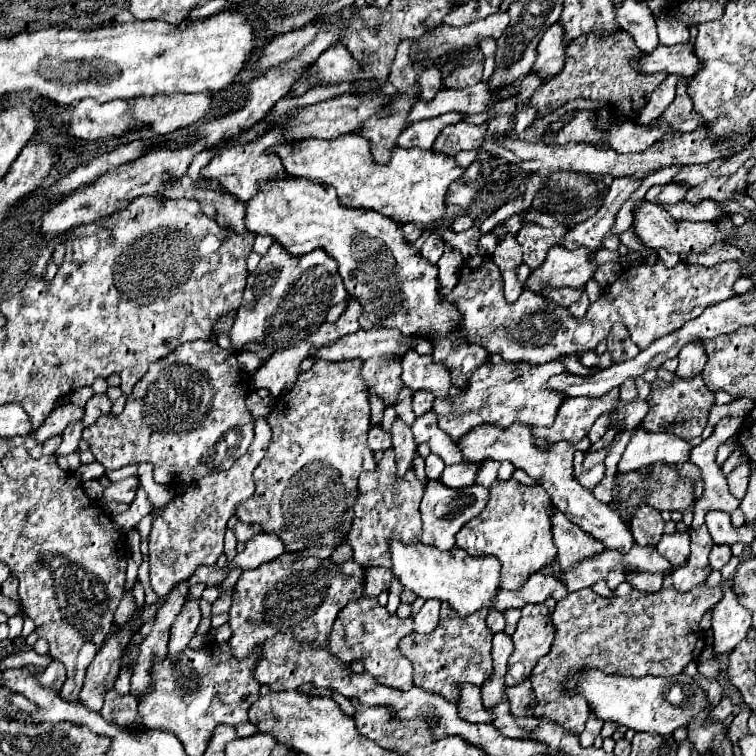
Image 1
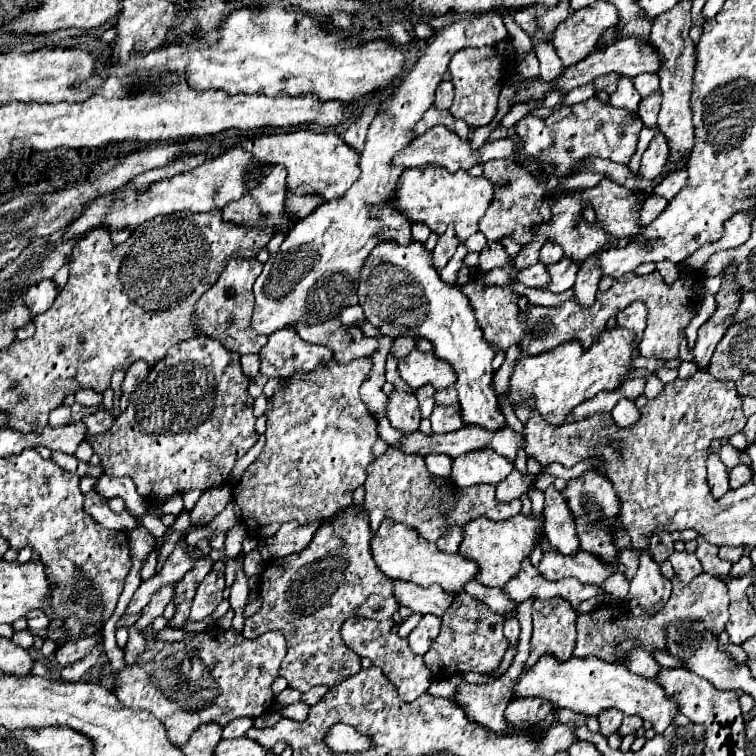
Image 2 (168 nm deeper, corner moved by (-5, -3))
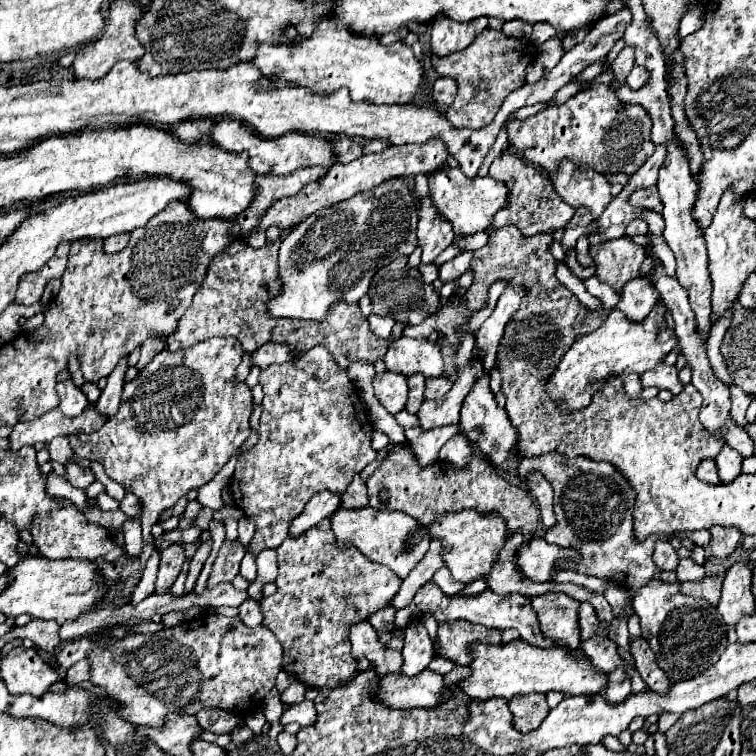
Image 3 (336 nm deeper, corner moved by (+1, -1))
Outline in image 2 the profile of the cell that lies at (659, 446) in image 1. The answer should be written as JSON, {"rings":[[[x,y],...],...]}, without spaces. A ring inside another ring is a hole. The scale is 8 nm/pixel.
{"rings":[[[730,444],[722,445],[720,451],[716,453],[720,456],[729,471],[740,463],[745,463],[752,468],[751,460],[746,452],[740,452]]]}

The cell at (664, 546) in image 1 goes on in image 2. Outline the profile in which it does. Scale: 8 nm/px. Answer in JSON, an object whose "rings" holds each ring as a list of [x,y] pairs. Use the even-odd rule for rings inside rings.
{"rings":[[[674,552],[670,558],[670,564],[674,566],[676,576],[682,582],[690,582],[702,572],[700,560],[696,558],[696,554],[690,554],[690,552]]]}

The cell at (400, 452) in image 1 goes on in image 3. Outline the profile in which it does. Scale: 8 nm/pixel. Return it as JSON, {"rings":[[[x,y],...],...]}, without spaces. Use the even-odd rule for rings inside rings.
{"rings":[[[388,370],[384,374],[376,374],[374,392],[376,392],[376,398],[380,400],[380,404],[390,414],[398,414],[406,408],[406,400],[408,400],[406,376],[396,374],[396,372],[388,372]]]}

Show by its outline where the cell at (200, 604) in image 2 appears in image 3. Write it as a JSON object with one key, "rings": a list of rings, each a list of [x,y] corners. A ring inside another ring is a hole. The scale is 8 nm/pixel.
{"rings":[[[224,542],[218,552],[218,558],[212,564],[212,574],[208,576],[206,588],[214,588],[220,582],[232,582],[232,578],[238,574],[238,566],[244,552],[246,548],[240,542]]]}

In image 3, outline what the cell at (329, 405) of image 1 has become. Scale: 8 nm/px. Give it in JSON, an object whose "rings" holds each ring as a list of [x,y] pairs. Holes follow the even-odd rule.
{"rings":[[[314,346],[298,360],[264,368],[260,372],[260,384],[264,388],[264,410],[258,430],[260,440],[252,450],[244,452],[238,458],[230,482],[234,504],[240,506],[244,516],[248,516],[256,524],[254,538],[248,546],[248,550],[254,554],[266,548],[278,548],[288,534],[286,530],[290,520],[302,512],[304,504],[314,494],[322,490],[340,494],[346,492],[352,478],[376,458],[376,450],[370,446],[370,436],[374,430],[354,390],[354,384],[348,378],[346,370],[340,370],[340,366],[334,362],[330,352],[326,352],[326,348]]]}

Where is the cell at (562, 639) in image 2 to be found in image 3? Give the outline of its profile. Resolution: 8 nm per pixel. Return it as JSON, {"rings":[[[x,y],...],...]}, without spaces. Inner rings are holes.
{"rings":[[[550,592],[544,596],[534,596],[532,608],[538,614],[542,636],[558,640],[570,650],[576,650],[580,646],[580,628],[576,614],[578,600],[562,592]]]}

